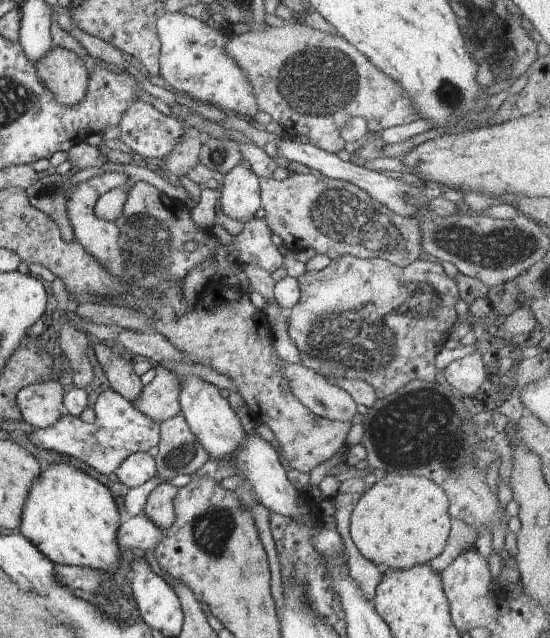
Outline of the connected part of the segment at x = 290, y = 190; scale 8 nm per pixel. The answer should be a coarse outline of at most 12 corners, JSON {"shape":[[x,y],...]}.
{"shape":[[259,180],[264,222],[298,253],[408,267],[418,221],[353,183]]}

